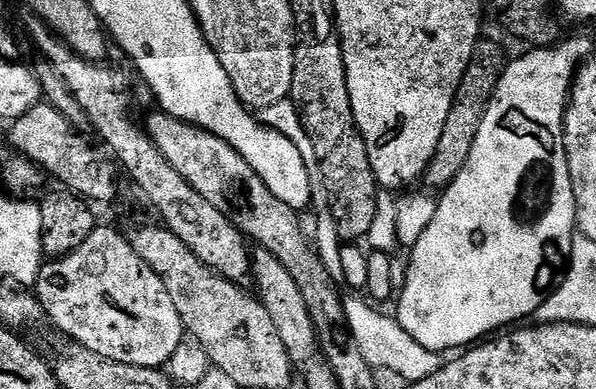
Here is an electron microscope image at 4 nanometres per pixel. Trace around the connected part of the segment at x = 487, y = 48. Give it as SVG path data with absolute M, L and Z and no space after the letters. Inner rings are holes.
M487 41L476 44L470 57L470 65L466 65L466 73L462 73L458 93L454 93L454 105L450 105L446 125L442 125L442 138L438 141L438 149L434 149L434 157L424 170L423 182L426 181L437 189L443 189L451 185L454 177L458 177L458 173L462 173L462 165L466 165L470 149L474 149L474 137L478 137L482 117L490 105L493 93L496 92L498 81L504 76L505 66L504 51L498 44Z

